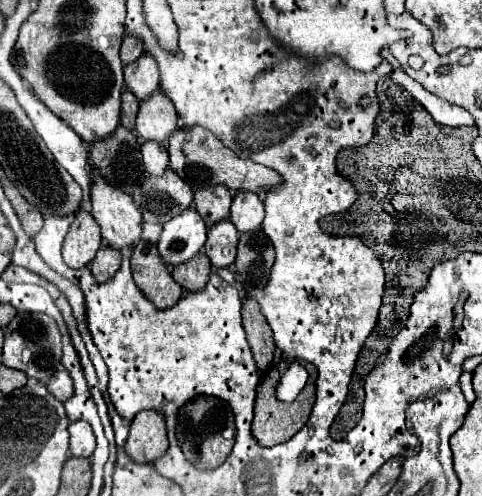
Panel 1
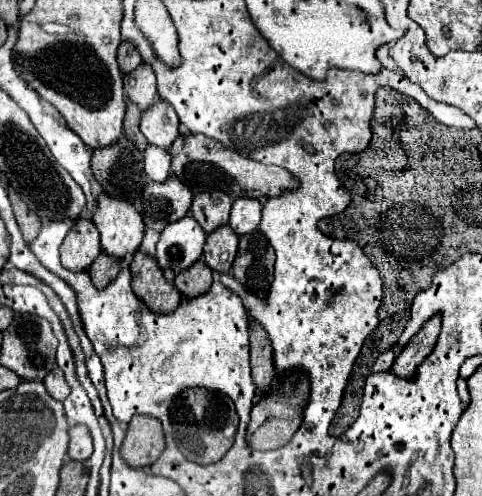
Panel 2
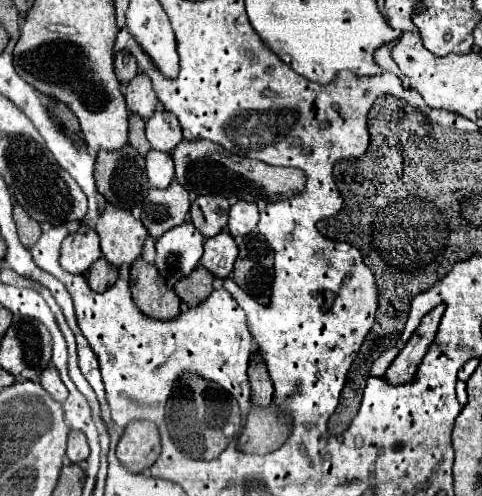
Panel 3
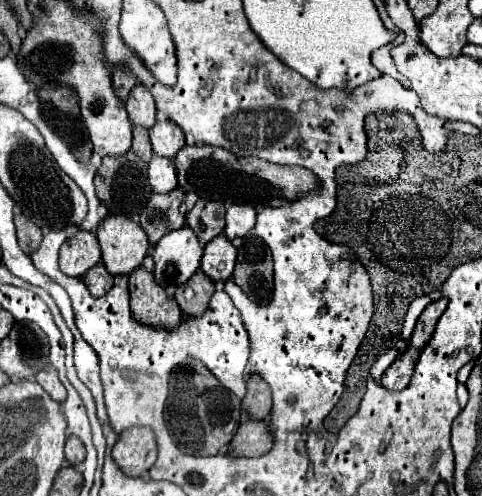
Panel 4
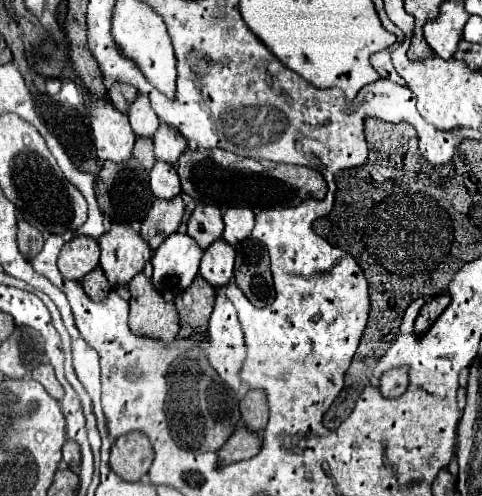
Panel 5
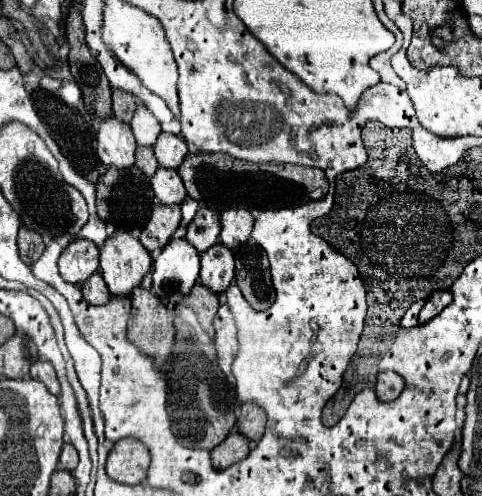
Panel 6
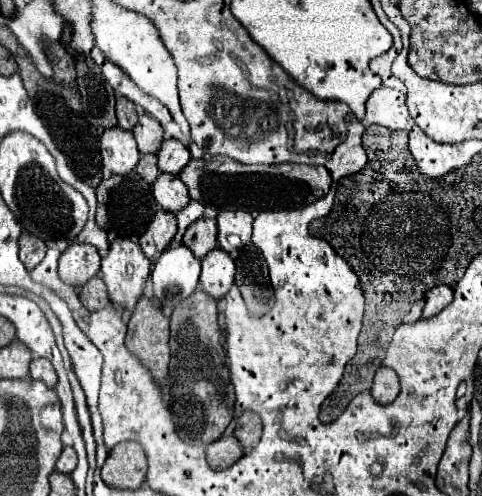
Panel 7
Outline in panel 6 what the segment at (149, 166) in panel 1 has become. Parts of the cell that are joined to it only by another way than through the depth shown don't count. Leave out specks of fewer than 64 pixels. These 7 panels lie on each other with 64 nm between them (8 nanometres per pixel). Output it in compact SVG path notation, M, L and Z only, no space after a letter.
M158 168L154 178L150 180L154 196L160 200L160 204L164 206L176 206L182 204L186 198L186 188L178 176L176 170L166 170L166 168Z

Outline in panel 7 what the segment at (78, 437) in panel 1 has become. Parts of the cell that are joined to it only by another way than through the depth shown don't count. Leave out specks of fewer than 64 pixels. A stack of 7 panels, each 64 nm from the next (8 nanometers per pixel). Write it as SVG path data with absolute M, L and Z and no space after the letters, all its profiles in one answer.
M64 448L62 456L56 462L56 470L70 474L74 468L76 468L76 452L74 452L74 448Z

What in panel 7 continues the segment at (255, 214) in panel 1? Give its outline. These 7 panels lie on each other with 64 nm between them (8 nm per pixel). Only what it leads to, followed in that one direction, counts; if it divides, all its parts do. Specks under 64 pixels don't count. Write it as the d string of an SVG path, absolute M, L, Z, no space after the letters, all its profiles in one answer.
M222 210L218 216L218 246L232 254L246 246L252 236L252 216L244 210Z

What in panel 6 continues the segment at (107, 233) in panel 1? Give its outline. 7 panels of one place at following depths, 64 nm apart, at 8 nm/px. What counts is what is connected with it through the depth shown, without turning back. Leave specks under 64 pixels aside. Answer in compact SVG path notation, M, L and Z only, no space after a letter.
M118 230L100 250L100 272L112 296L130 298L150 268L150 254L140 240L128 232Z

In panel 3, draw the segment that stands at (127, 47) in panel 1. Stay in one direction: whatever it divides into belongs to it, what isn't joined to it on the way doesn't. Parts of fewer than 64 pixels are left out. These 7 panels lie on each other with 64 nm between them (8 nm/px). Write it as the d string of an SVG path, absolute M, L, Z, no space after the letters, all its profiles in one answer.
M118 52L114 56L114 72L116 72L116 78L120 80L120 86L126 86L128 80L132 80L132 76L138 74L136 60L126 52Z

